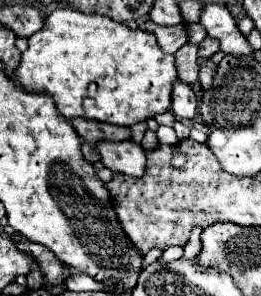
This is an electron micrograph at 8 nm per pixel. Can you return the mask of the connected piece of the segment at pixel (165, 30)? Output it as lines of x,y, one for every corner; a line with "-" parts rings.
142,23
142,29
152,31
158,37
160,47
166,53
176,53
188,39
186,39
186,25
176,25
176,27
158,27
154,23

